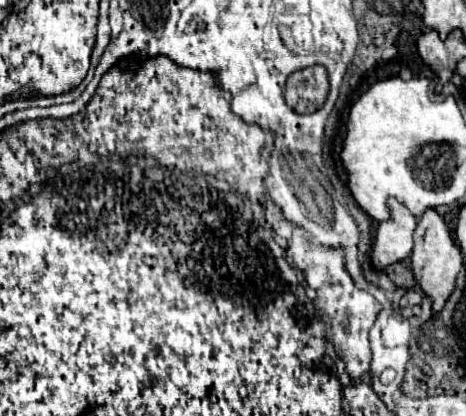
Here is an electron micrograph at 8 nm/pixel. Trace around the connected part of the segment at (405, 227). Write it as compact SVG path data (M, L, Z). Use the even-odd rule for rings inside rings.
M395 197L389 199L391 217L379 223L371 261L375 269L385 269L397 261L403 261L413 251L413 231L415 231L415 217L409 209L399 203Z

